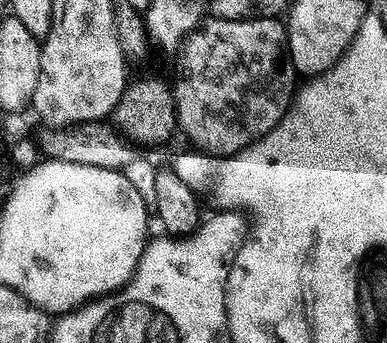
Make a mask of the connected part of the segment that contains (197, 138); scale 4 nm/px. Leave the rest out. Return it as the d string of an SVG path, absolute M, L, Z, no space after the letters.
M209 19L188 35L180 45L176 60L176 122L197 153L211 158L235 158L279 126L294 103L294 88L286 63L287 27L274 20Z

